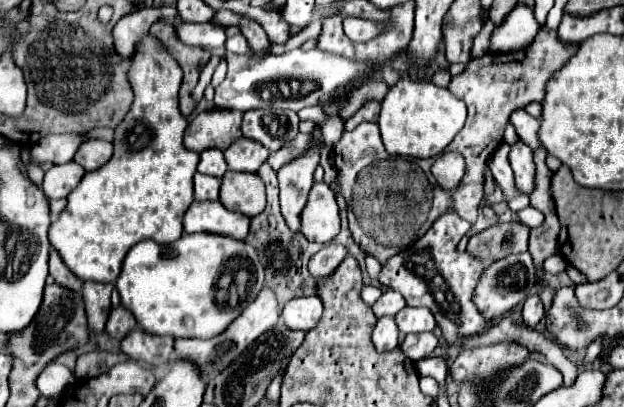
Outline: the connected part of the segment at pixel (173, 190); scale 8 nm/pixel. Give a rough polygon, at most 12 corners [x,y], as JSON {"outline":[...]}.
{"outline":[[145,35],[113,157],[49,229],[81,281],[115,281],[193,203],[181,67]]}

